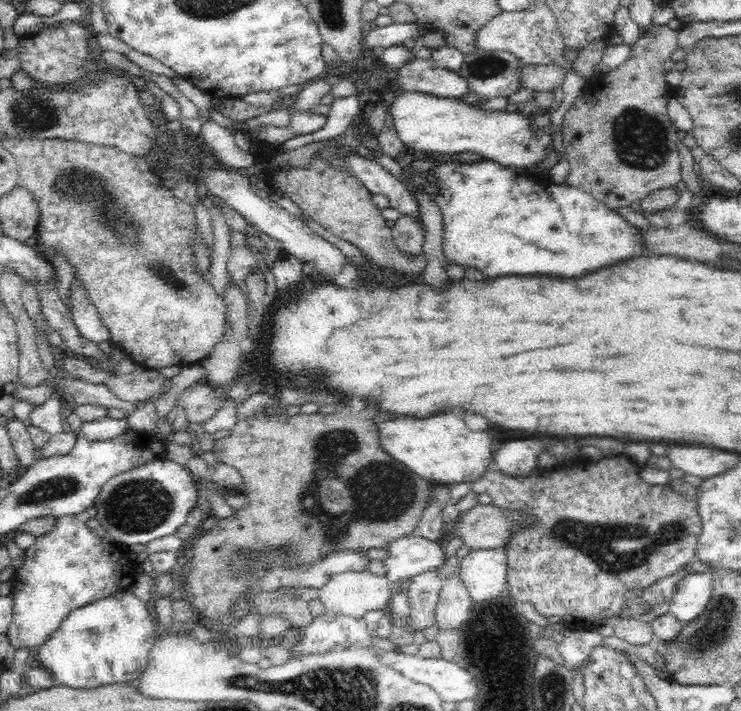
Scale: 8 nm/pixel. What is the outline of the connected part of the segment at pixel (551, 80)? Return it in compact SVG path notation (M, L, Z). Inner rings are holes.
M522 65L520 69L520 90L553 92L563 86L566 69L560 65Z

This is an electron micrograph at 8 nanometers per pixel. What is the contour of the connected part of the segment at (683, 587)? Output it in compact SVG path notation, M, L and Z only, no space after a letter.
M709 572L686 575L677 582L669 613L683 626L692 622L706 610L712 591L713 576Z

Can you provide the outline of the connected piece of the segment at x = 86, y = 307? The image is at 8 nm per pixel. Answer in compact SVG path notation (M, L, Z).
M77 276L73 277L71 282L71 312L74 314L78 334L90 342L98 343L109 340L108 329L100 320L97 308L89 301L84 287L77 280Z

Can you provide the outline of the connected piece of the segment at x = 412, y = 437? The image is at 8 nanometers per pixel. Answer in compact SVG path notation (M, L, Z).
M444 412L432 418L396 418L377 424L377 436L382 450L385 450L410 471L431 484L451 485L459 482L474 482L479 479L493 461L492 436L482 432L470 432L464 420L452 412Z

